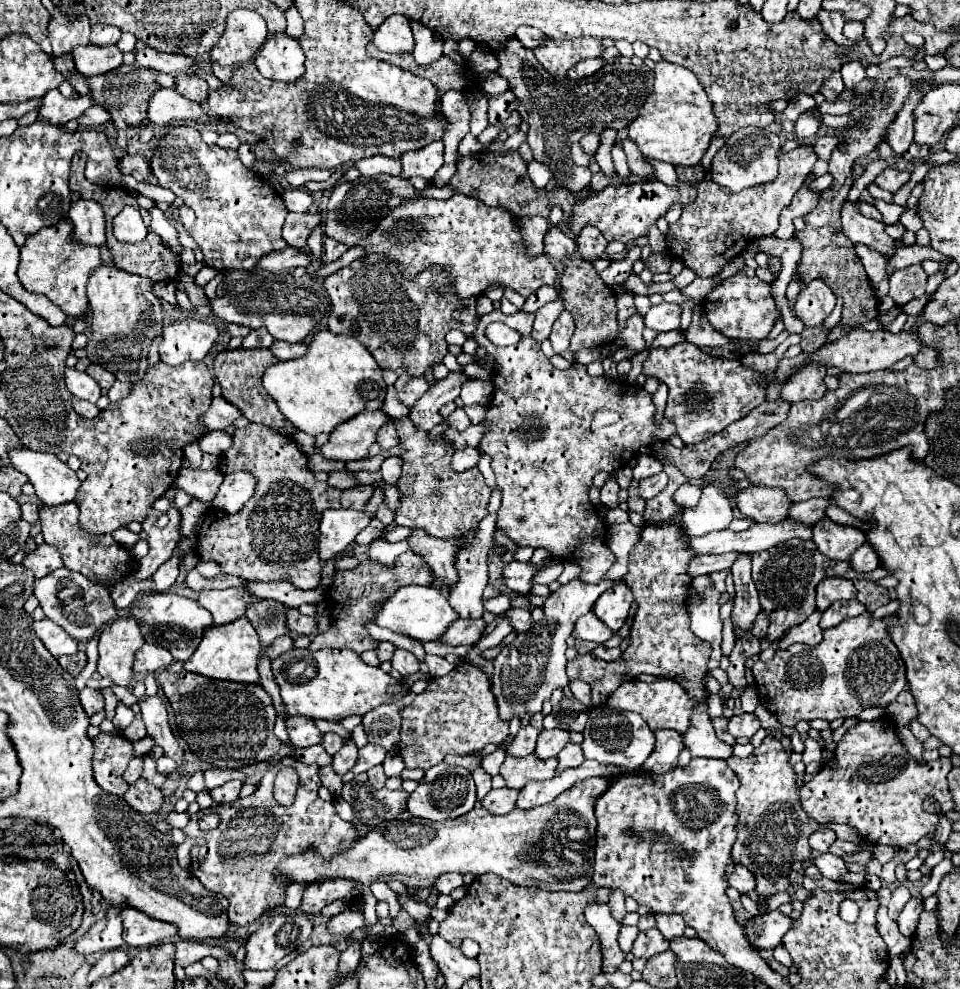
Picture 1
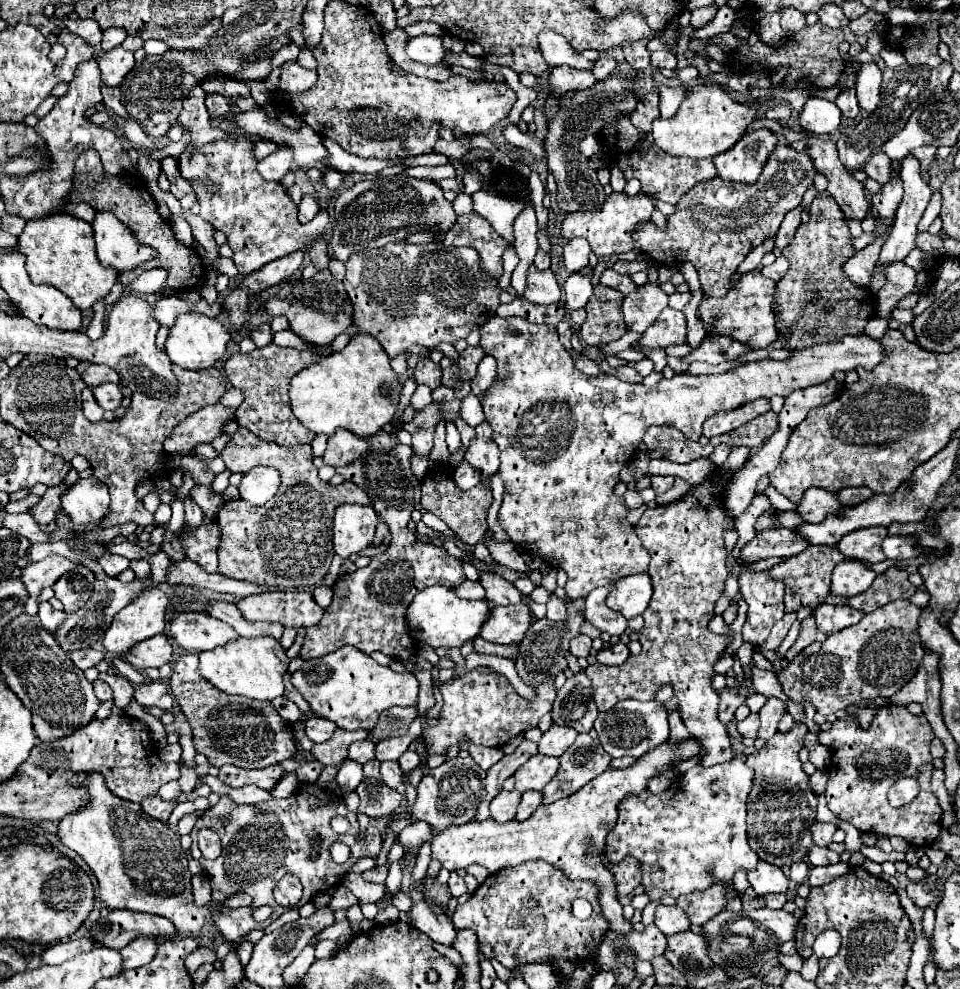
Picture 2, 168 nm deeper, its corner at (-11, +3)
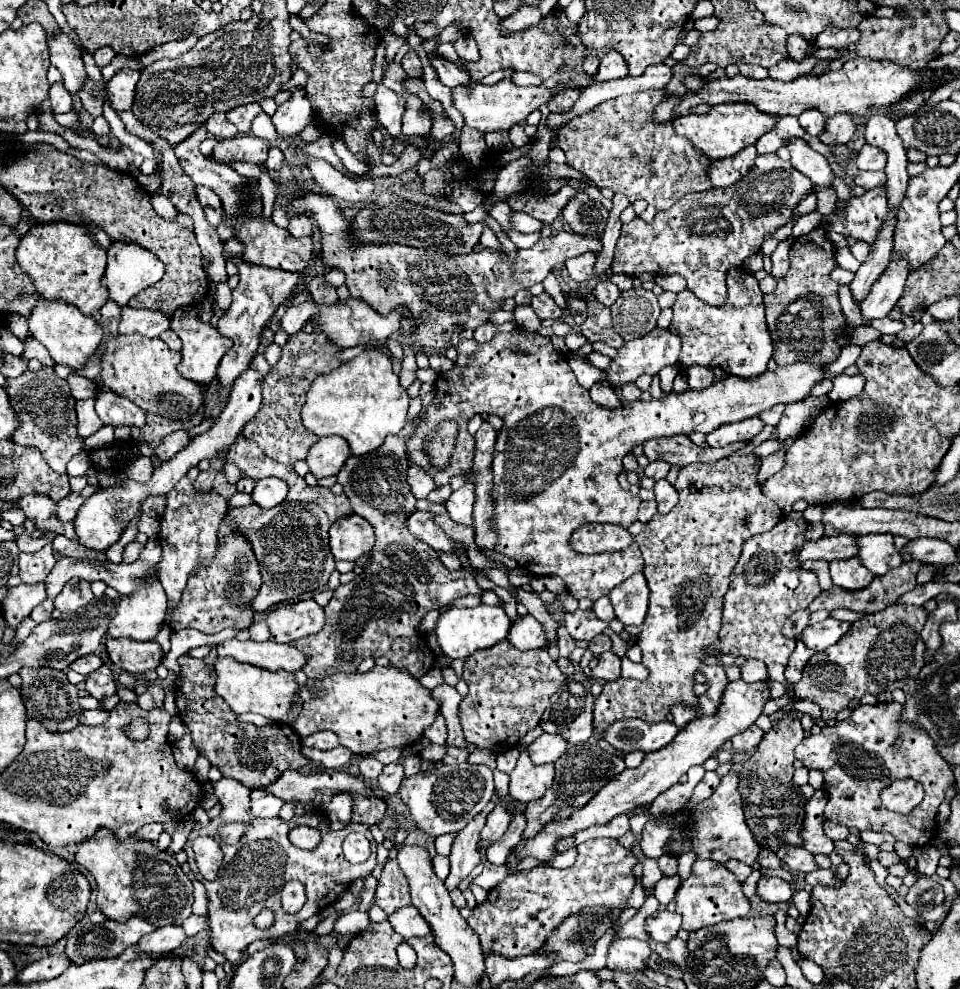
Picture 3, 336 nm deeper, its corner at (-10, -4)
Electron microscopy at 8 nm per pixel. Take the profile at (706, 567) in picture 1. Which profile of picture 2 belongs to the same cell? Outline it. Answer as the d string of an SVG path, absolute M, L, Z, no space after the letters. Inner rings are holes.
M779 528L779 530L765 530L757 534L743 550L741 550L741 560L753 562L753 560L763 560L771 556L781 556L781 558L791 558L801 554L801 550L809 548L811 542L801 538L795 530Z

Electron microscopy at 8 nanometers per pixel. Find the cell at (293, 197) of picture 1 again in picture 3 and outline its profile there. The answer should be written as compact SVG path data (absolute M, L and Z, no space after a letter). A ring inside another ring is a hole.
M292 215L292 217L290 217L288 231L290 231L294 237L310 235L310 233L312 233L312 219L306 217L306 215Z

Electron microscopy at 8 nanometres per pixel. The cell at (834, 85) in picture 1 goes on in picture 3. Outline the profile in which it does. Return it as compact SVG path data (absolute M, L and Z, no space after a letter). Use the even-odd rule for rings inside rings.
M836 113L834 117L828 119L826 131L820 135L820 139L826 145L848 143L856 135L856 131L858 131L858 125L854 121L854 115L850 115L850 113Z

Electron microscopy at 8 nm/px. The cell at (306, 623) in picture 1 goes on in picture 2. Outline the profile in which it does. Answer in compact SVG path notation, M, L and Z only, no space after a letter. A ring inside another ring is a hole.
M275 590L247 596L237 602L237 608L249 622L279 622L283 628L295 630L315 626L323 616L323 608L315 602L311 590Z

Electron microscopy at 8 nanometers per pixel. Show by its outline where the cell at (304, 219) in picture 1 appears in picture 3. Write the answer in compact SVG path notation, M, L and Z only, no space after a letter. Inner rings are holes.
M314 275L308 283L308 289L312 293L312 299L316 303L326 303L326 305L332 305L338 301L338 295L336 295L336 289L332 285L326 283L326 277L324 275Z

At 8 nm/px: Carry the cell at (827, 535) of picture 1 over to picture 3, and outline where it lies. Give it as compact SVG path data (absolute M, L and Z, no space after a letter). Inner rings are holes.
M862 535L856 537L858 559L874 575L886 575L890 569L902 563L900 553L892 543L892 535Z

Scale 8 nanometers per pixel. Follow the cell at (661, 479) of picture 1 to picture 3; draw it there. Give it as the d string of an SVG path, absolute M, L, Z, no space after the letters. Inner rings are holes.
M660 479L654 485L654 493L656 493L656 503L658 503L658 513L668 513L678 501L676 489L666 479Z

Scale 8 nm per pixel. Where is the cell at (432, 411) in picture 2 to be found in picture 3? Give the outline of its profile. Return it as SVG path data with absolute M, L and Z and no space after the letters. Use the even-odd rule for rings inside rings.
M410 461L410 467L408 467L408 483L410 483L410 489L414 493L416 499L426 499L428 493L434 489L434 479L430 473L426 473L420 465L412 465Z

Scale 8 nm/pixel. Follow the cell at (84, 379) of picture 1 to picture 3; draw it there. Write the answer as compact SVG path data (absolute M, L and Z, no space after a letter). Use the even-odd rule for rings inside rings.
M106 389L96 397L96 413L104 421L104 425L112 425L112 427L118 425L142 427L146 421L146 413L140 407L136 407L126 397L112 393L110 389Z

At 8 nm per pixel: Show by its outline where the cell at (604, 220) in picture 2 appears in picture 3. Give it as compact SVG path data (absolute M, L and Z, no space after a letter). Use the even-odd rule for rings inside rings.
M316 193L302 195L304 197L294 203L292 211L312 213L316 219L322 231L322 261L328 267L342 269L346 273L346 287L350 295L372 305L372 309L380 315L388 315L396 309L396 305L410 309L410 317L402 319L402 343L420 351L446 349L458 327L476 329L484 325L508 297L514 297L516 291L528 289L546 279L554 265L580 253L600 253L602 249L600 237L576 235L572 231L560 231L558 235L540 239L530 249L518 249L512 265L508 265L508 255L500 249L450 255L406 245L354 245L354 241L348 239L350 221L342 217L332 199Z

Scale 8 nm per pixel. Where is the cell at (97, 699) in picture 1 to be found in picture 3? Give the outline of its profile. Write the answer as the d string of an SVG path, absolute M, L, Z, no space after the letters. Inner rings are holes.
M102 665L94 673L90 673L86 677L86 691L96 699L112 697L116 693L116 679L114 679L112 671L106 665Z

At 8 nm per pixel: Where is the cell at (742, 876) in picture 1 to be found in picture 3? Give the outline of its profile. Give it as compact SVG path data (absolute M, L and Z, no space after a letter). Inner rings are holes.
M762 875L758 881L758 895L762 901L768 901L768 903L786 903L792 897L792 889L788 881L780 877Z

